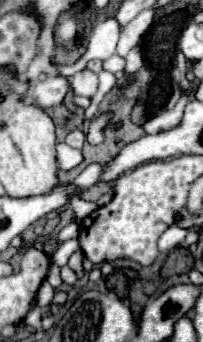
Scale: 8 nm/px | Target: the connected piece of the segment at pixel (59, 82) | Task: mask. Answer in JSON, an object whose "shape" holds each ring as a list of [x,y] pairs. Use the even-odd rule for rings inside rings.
{"shape":[[[48,76],[40,82],[36,82],[30,90],[30,100],[40,106],[40,108],[52,108],[52,106],[60,106],[66,92],[70,90],[68,80],[62,76]]]}

